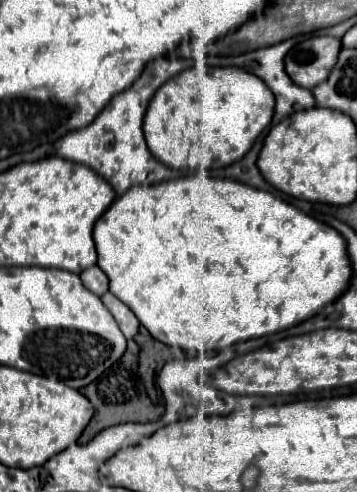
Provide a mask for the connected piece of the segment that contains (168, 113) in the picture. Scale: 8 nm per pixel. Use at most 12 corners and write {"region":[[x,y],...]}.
{"region":[[239,67],[159,87],[143,131],[171,169],[221,169],[253,147],[275,97]]}

